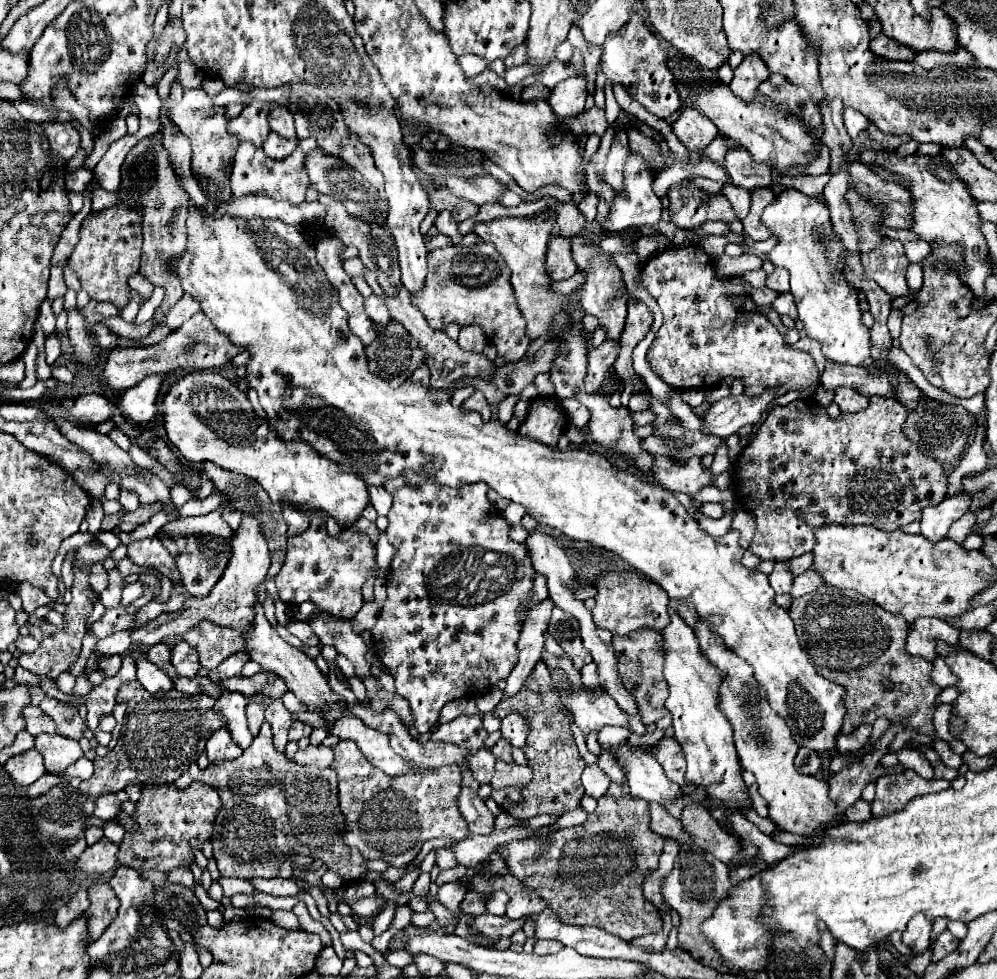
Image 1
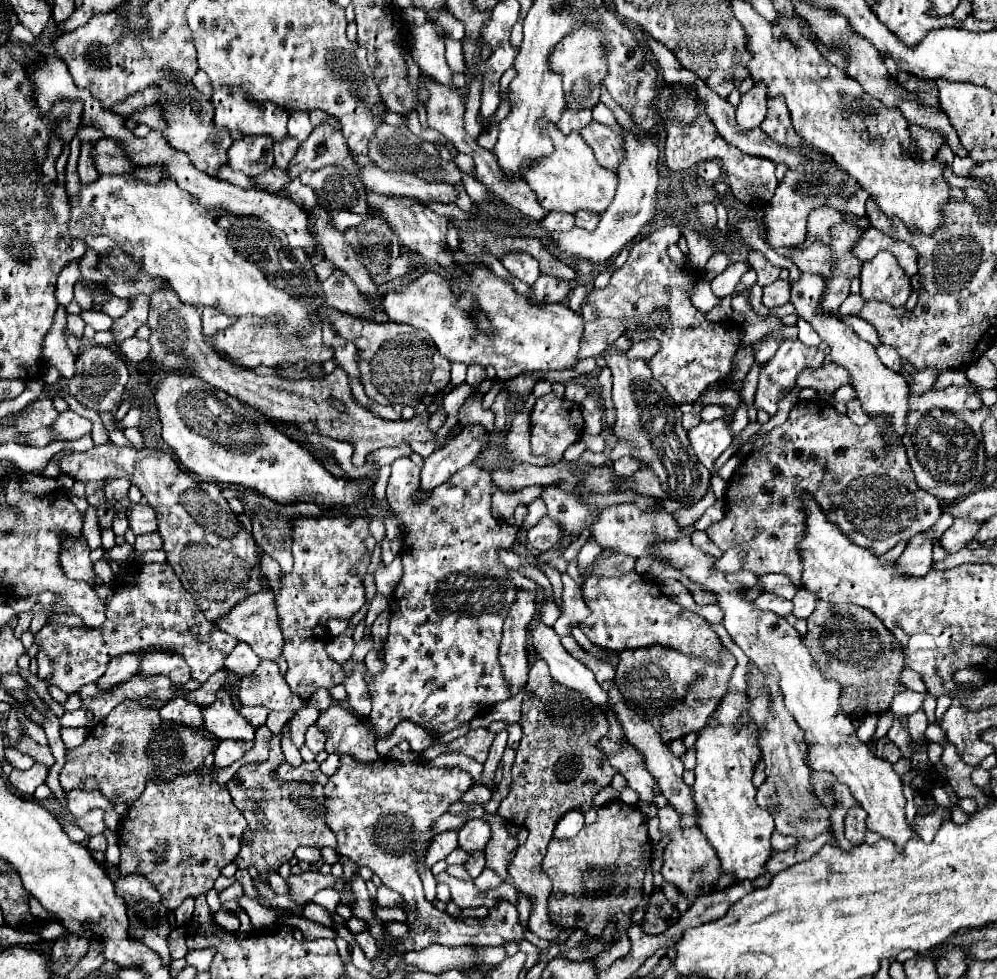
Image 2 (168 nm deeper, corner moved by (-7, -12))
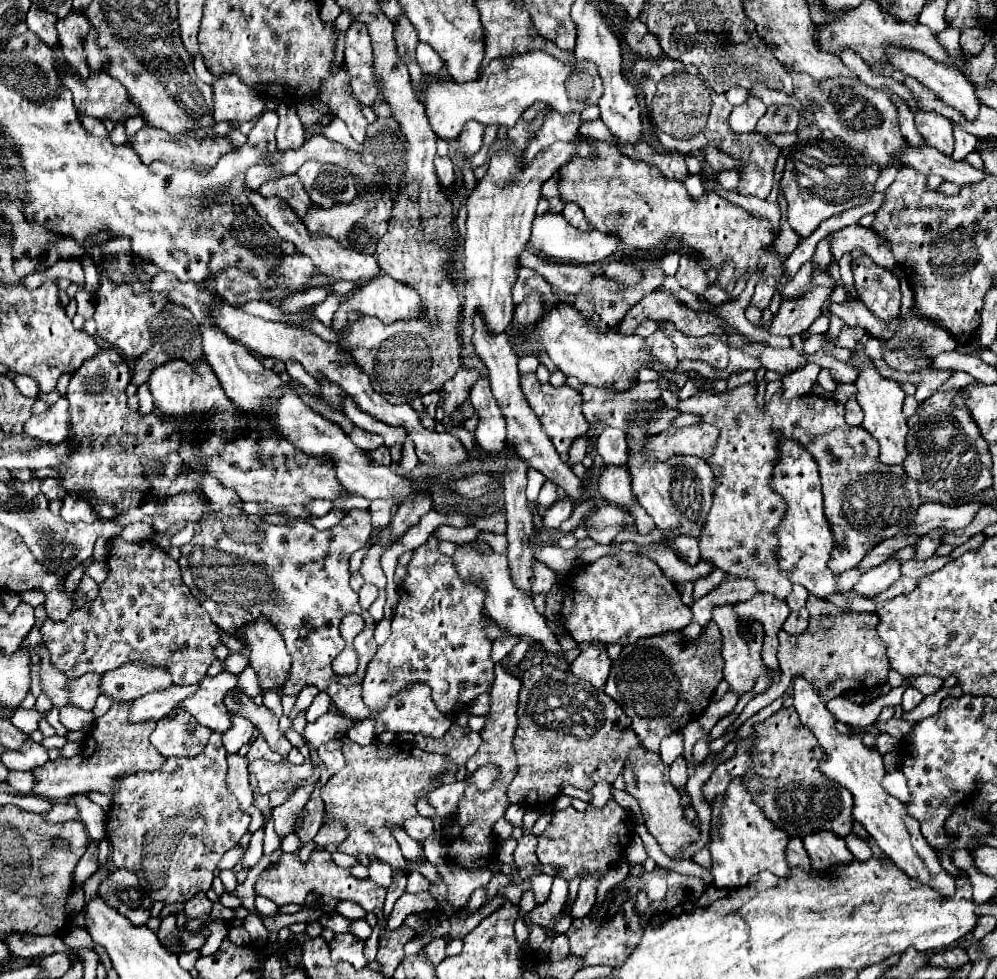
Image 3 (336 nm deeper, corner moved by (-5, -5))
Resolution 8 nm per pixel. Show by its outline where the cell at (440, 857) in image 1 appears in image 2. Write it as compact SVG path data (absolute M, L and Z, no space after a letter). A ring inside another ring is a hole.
M483 851L472 853L468 861L464 864L465 869L472 879L477 878L485 867L485 855Z

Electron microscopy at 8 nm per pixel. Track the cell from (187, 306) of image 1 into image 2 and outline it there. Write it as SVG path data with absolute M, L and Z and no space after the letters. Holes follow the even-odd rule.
M205 308L201 318L203 318L203 336L205 338L211 338L211 332L217 332L219 328L227 328L235 322L235 320L227 320L227 316L223 316L221 312L215 312L215 308Z

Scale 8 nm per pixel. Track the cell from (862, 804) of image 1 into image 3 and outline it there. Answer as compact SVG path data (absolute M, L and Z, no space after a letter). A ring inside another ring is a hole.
M781 709L777 713L773 713L769 719L765 719L763 723L755 723L753 725L753 735L747 739L741 739L737 743L735 753L721 763L711 777L703 783L701 791L703 791L703 799L711 805L719 795L725 795L727 785L731 783L733 777L739 777L743 781L743 785L747 787L747 791L753 797L753 803L757 803L761 807L761 811L767 815L769 821L773 821L779 829L783 829L789 837L805 837L817 831L831 831L837 837L845 837L851 833L851 807L853 807L853 797L849 797L849 791L845 787L841 787L835 781L829 781L819 765L823 761L823 747L819 745L817 737L813 735L813 731L809 727L805 727L799 721L799 715L795 709Z

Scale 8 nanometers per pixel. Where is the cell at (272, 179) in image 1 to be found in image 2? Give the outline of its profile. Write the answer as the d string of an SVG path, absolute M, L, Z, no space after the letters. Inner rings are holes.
M269 168L259 176L251 178L255 186L267 190L269 194L277 194L277 196L285 196L285 186L291 182L291 176L287 170L279 170L279 168Z

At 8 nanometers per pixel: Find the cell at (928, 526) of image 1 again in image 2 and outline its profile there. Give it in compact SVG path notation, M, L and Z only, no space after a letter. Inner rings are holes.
M929 530L915 534L905 552L899 556L899 568L903 568L903 572L907 572L907 576L915 574L915 576L923 576L931 570L933 566L933 546L939 544L939 538L929 536Z

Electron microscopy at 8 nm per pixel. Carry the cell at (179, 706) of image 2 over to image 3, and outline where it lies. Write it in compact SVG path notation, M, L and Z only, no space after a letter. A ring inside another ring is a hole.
M181 713L181 717L175 717L173 721L169 721L169 717L159 719L151 733L151 743L163 757L195 757L207 745L209 733L211 729L197 725L193 717Z

